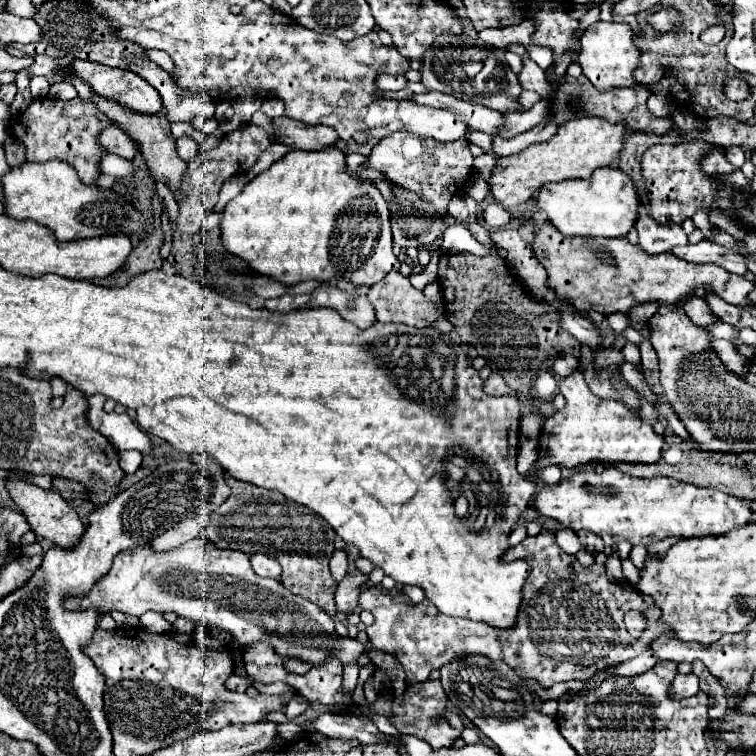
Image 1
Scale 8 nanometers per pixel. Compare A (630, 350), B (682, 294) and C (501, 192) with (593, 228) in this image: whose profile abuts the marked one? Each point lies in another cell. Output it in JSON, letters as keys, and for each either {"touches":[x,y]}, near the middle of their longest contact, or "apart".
{"A":"apart","B":{"touches":[581,236]},"C":{"touches":[570,178]}}

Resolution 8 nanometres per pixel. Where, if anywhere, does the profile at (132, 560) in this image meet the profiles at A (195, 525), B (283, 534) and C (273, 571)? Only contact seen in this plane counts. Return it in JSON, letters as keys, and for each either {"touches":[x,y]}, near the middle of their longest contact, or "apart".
{"A":{"touches":[174,547]},"B":{"touches":[305,598]},"C":{"touches":[256,573]}}

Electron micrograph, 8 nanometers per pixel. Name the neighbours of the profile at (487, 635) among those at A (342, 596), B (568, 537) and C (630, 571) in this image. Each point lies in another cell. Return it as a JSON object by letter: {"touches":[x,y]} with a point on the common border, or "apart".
{"A":{"touches":[358,597]},"B":{"touches":[559,545]},"C":{"touches":[630,585]}}

